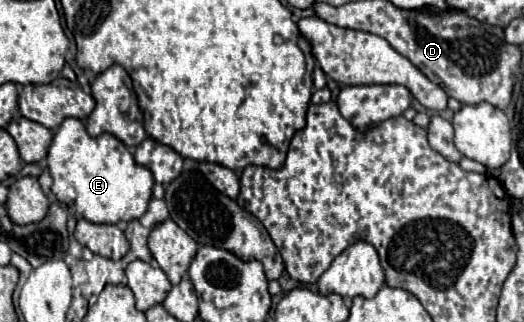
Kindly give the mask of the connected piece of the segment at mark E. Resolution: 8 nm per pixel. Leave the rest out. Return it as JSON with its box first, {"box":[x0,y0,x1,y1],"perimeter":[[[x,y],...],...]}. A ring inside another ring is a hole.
{"box":[47,118,155,224],"perimeter":[[[65,118],[61,122],[49,146],[47,162],[53,178],[51,192],[59,202],[65,202],[77,216],[89,222],[117,224],[119,220],[137,220],[149,206],[155,184],[153,174],[141,168],[127,146],[113,134],[91,138],[79,118]]]}

